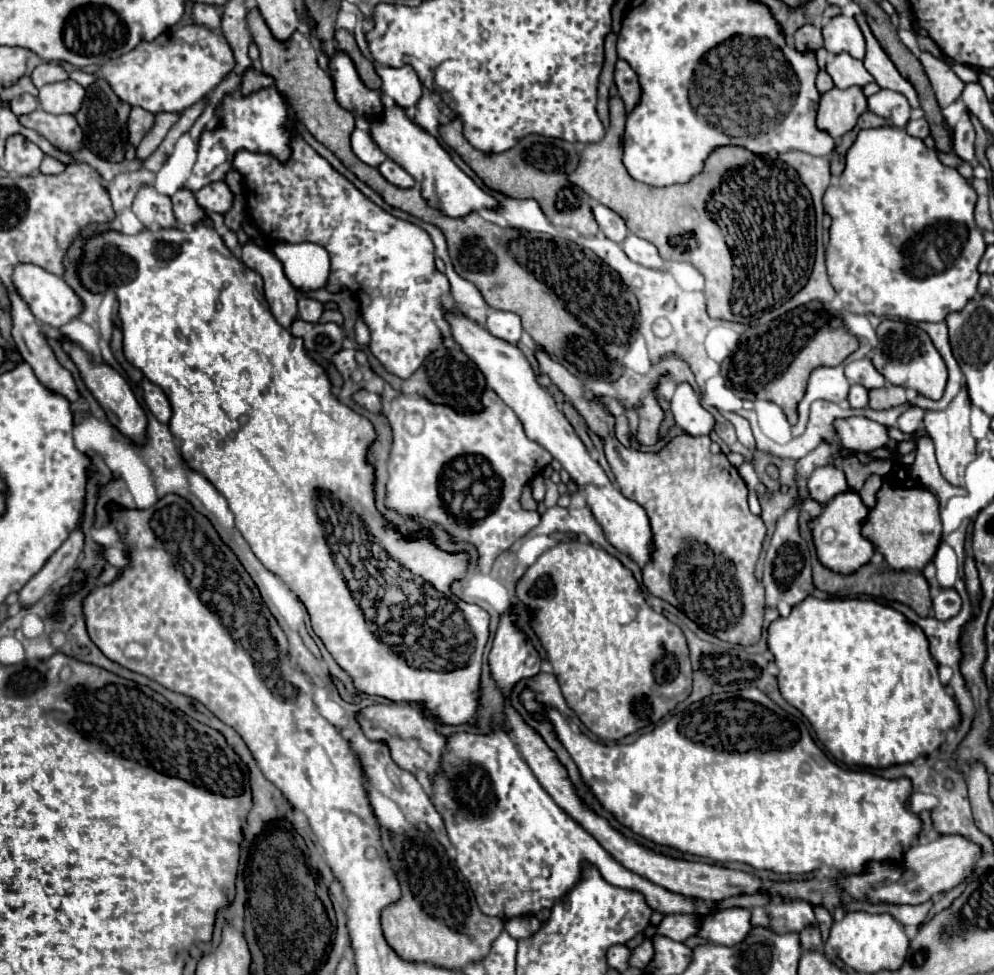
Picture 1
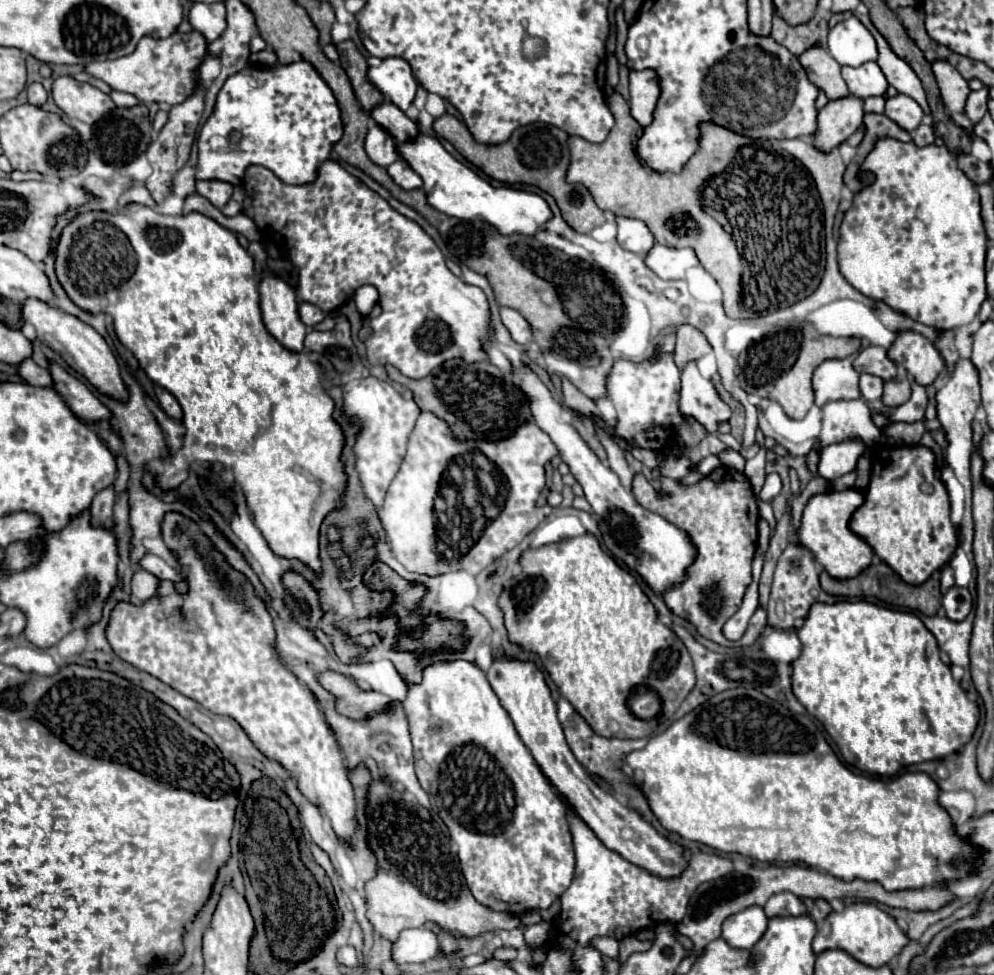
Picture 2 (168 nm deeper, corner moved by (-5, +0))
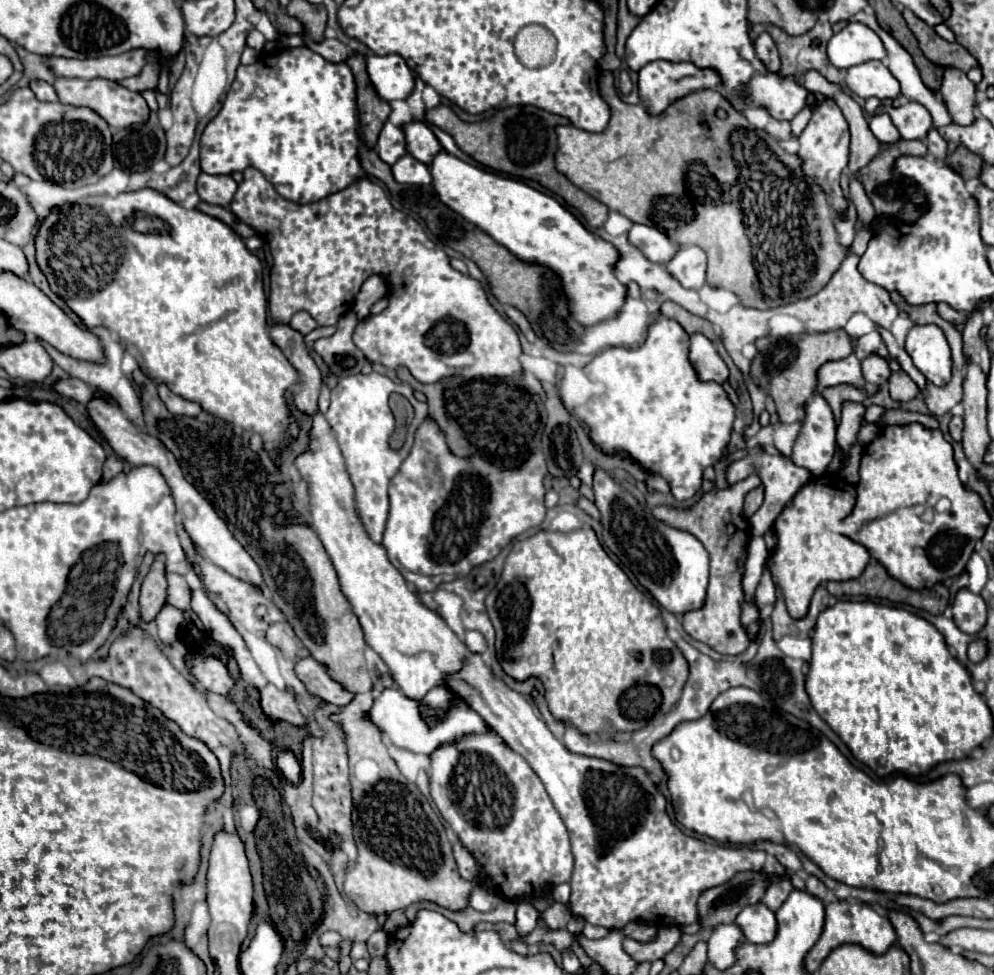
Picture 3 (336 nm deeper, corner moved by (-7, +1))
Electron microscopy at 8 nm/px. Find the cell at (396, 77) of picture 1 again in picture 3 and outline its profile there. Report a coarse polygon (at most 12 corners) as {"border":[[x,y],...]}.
{"border":[[368,56],[368,76],[386,102],[406,100],[414,74],[404,58]]}

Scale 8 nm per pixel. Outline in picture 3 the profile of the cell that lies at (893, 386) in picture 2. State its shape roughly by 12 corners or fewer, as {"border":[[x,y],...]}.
{"border":[[904,370],[892,372],[888,390],[892,400],[908,402],[918,386]]}

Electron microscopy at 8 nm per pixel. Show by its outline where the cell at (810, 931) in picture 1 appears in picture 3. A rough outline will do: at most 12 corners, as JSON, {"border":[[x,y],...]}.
{"border":[[814,876],[806,880],[806,890],[824,900],[826,886]]}

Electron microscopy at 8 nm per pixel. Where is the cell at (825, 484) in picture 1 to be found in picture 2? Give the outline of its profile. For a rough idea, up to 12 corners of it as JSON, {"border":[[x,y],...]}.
{"border":[[846,439],[822,451],[818,473],[834,479],[850,473],[866,445]]}

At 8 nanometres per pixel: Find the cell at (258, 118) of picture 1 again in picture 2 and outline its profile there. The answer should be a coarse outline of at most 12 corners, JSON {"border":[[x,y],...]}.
{"border":[[312,63],[248,65],[200,129],[196,179],[314,183],[344,129]]}

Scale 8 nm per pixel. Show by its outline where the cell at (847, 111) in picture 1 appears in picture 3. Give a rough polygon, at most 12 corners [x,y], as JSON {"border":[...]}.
{"border":[[832,100],[814,110],[798,154],[836,212],[850,132]]}

